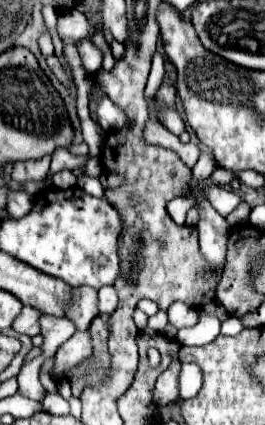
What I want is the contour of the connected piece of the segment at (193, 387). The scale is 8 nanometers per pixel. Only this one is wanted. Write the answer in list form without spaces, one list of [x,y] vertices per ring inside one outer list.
[[[182,364],[180,378],[178,378],[178,396],[180,398],[194,398],[202,386],[202,372],[196,364]]]

